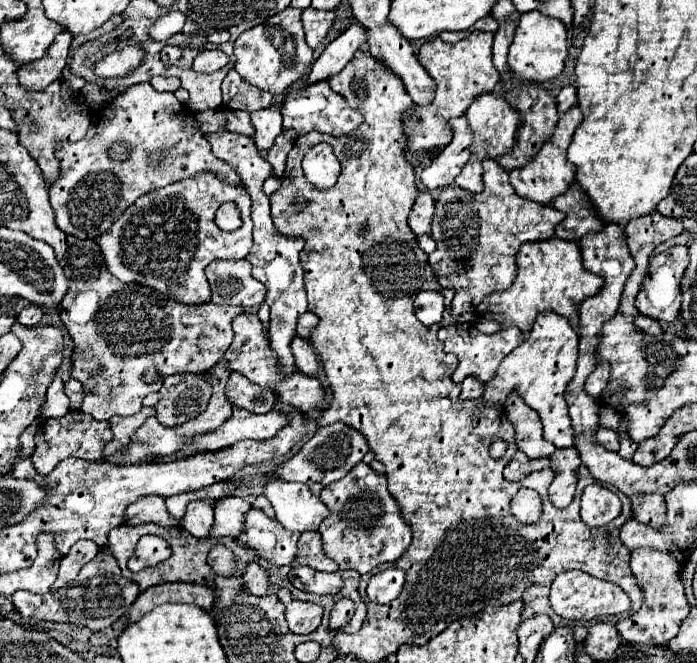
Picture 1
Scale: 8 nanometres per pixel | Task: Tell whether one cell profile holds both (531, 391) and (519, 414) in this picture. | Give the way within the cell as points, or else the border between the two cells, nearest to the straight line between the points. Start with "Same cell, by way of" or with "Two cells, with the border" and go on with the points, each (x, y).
Two cells, with the border (503, 406), (508, 394), (512, 390), (516, 390), (518, 394), (521, 394), (525, 405), (538, 412), (543, 424), (544, 438), (557, 449)

